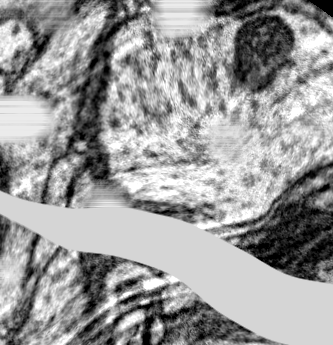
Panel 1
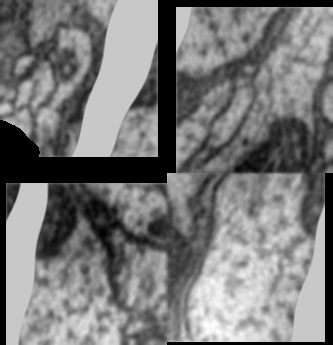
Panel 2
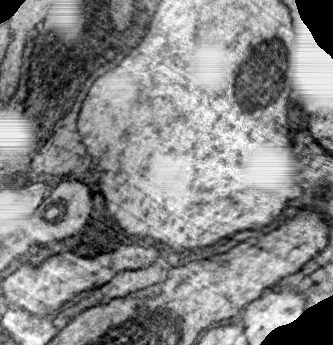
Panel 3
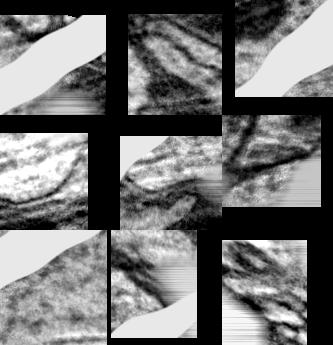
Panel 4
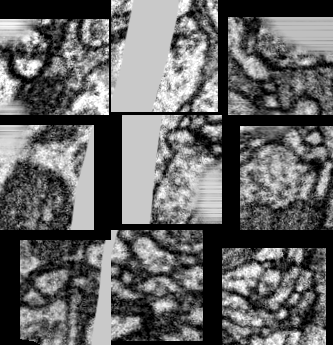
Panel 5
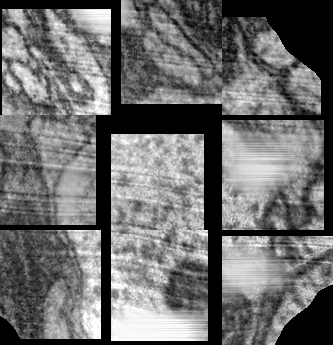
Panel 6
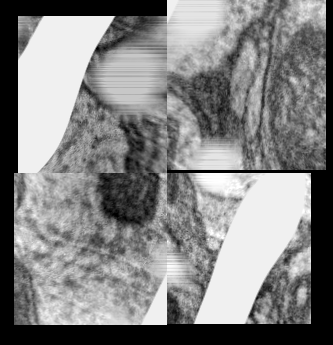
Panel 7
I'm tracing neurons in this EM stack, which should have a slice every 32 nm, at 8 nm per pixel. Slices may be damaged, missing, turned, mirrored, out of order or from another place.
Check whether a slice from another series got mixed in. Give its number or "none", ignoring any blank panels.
5

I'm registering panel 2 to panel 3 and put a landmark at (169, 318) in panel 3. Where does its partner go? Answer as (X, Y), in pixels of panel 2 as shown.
(282, 118)

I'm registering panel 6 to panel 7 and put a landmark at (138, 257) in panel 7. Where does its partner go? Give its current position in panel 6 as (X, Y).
(161, 230)

